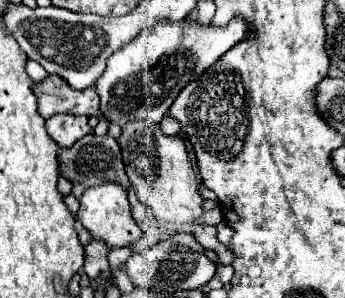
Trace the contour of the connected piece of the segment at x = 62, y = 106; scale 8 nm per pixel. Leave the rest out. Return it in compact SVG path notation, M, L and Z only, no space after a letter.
M48 74L42 82L32 82L32 92L38 98L38 112L46 118L54 114L74 114L74 116L96 116L100 98L94 86L86 90L74 90L60 76Z

